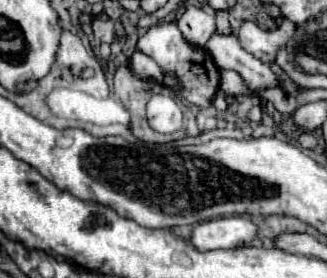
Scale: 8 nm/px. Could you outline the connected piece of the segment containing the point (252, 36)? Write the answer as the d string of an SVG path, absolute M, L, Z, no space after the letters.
M246 21L246 23L242 23L242 27L238 31L238 39L240 39L240 45L248 53L258 57L260 61L274 63L278 49L284 47L288 41L288 21L272 31L264 31L256 23Z

